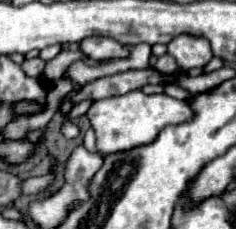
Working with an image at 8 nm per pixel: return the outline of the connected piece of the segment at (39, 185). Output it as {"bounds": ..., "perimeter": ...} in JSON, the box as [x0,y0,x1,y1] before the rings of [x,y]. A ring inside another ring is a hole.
{"bounds":[22,172,52,194],"perimeter":[[[48,172],[46,176],[40,176],[40,178],[26,178],[26,182],[22,182],[22,192],[24,194],[36,194],[40,190],[44,190],[50,182],[52,182],[52,172]]]}

